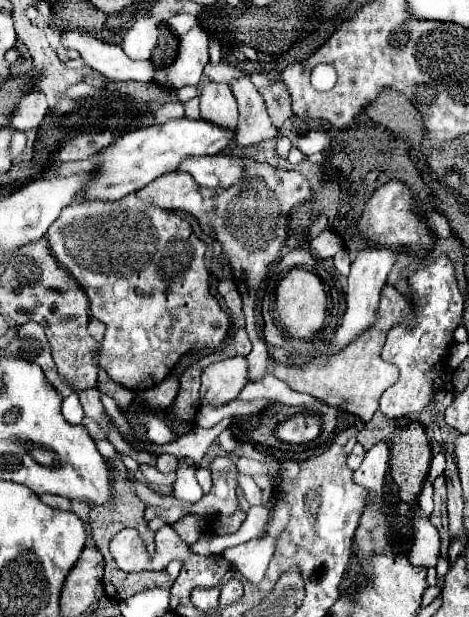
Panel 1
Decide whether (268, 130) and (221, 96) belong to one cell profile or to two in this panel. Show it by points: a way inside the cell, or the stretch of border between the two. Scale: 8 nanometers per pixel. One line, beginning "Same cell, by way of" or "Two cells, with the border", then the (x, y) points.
Two cells, with the border (230, 84), (230, 89), (232, 90), (232, 93), (234, 94), (234, 97), (236, 98), (239, 107), (239, 119), (237, 120), (237, 127), (235, 132)

